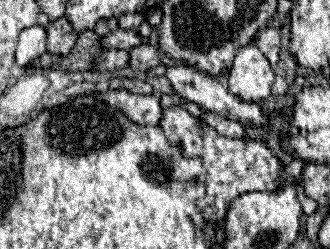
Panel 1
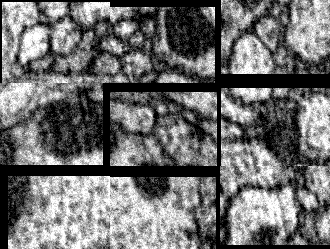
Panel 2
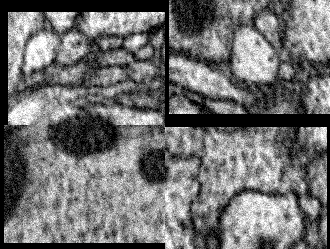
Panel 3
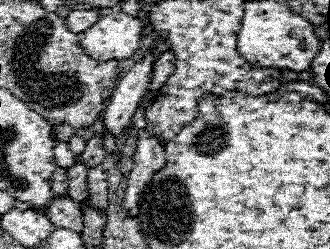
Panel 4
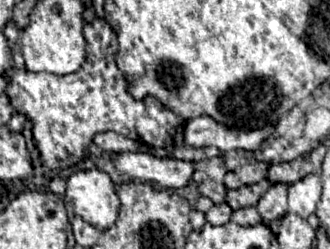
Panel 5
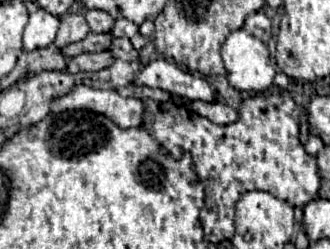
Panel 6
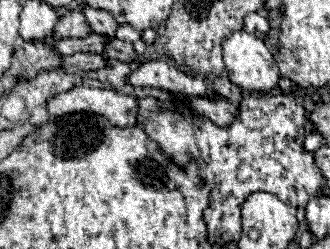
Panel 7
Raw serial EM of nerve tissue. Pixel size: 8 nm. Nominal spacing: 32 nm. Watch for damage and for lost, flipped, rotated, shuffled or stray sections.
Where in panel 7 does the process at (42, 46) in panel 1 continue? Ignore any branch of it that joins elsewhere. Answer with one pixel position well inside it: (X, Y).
(38, 19)

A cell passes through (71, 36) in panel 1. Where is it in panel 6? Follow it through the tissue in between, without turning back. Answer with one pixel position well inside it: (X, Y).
(76, 28)

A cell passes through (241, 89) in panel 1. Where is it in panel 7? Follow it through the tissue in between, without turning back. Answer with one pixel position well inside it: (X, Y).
(249, 62)

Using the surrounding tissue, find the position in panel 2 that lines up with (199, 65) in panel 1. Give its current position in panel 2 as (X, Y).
(194, 71)

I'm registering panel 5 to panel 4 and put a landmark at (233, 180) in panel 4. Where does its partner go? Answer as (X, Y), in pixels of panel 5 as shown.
(204, 46)

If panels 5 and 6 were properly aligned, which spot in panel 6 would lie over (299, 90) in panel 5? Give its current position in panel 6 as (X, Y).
(27, 138)

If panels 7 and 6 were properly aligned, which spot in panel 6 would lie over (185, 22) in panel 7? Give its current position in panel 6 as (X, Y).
(182, 18)

